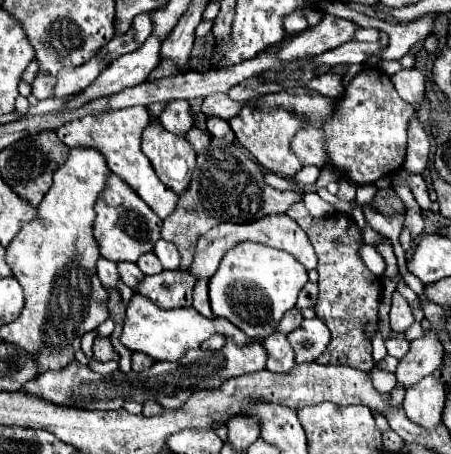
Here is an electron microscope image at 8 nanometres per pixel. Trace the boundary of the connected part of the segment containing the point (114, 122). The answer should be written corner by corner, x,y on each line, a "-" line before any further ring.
134,106
134,108
124,108
116,110
112,114
102,114
102,116
86,116
74,122
64,124
58,128
58,138
68,146
68,148
98,148
108,162
110,172
114,172
118,178
122,178
162,220
174,210
178,196
160,182
156,176
152,164
140,150
140,136
144,128
150,124
150,114
144,106

